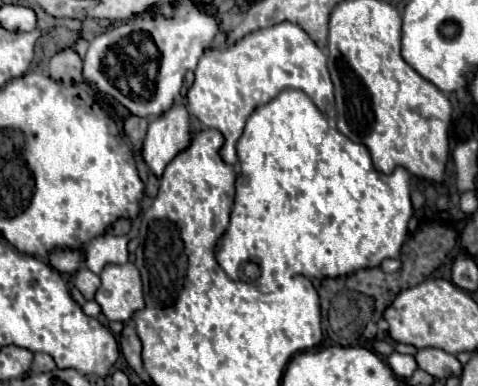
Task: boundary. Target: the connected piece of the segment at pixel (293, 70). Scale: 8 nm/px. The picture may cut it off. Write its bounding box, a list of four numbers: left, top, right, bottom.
[187,21,335,165]

